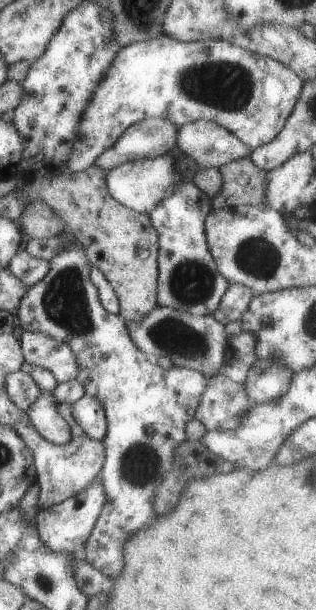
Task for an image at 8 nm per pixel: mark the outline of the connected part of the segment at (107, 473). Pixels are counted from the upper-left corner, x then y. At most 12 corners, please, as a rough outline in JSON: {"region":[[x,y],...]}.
{"region":[[74,239],[17,307],[69,344],[106,411],[105,505],[86,560],[108,578],[156,521],[206,377],[133,343]]}

